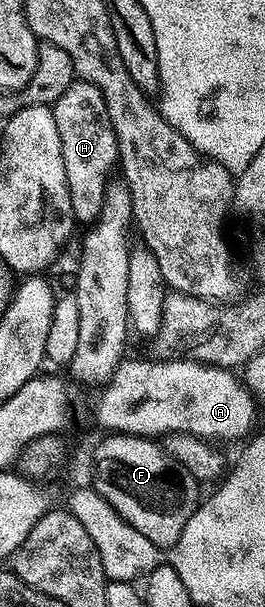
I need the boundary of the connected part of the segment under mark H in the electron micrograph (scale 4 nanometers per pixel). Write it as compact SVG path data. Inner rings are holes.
M77 80L70 84L70 88L66 88L66 92L62 92L62 96L58 96L58 100L50 107L50 109L54 116L54 125L58 128L58 140L62 144L62 168L66 168L66 184L70 188L70 208L72 209L72 214L76 218L77 223L90 224L94 222L97 215L100 214L101 204L104 203L104 189L108 186L110 181L110 175L108 175L108 172L111 168L113 170L114 165L118 160L116 152L116 133L110 124L110 112L106 112L106 100L102 100L102 92L98 92L98 88L94 88L94 84Z

